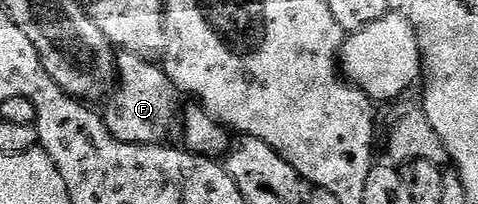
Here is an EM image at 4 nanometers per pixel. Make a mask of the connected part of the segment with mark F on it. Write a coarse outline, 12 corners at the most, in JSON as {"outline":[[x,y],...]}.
{"outline":[[115,57],[117,83],[103,105],[123,143],[168,142],[179,94],[160,64]]}

